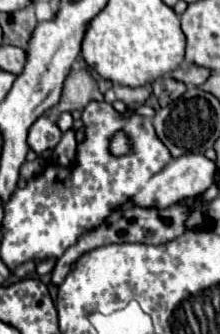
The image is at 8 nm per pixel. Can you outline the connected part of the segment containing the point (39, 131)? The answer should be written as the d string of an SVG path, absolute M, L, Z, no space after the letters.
M41 116L31 128L29 128L29 136L27 136L27 144L33 152L41 154L49 148L55 148L61 140L61 130L57 128L55 122L51 122L49 118Z

